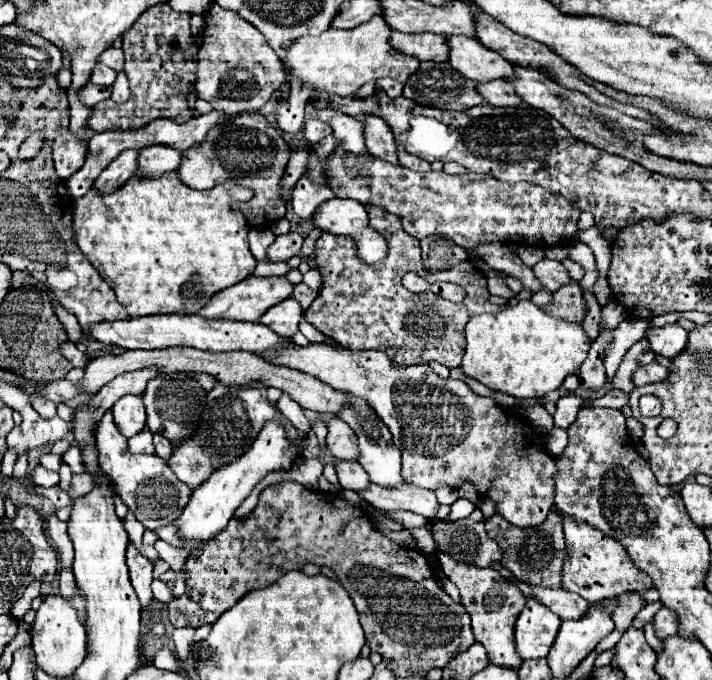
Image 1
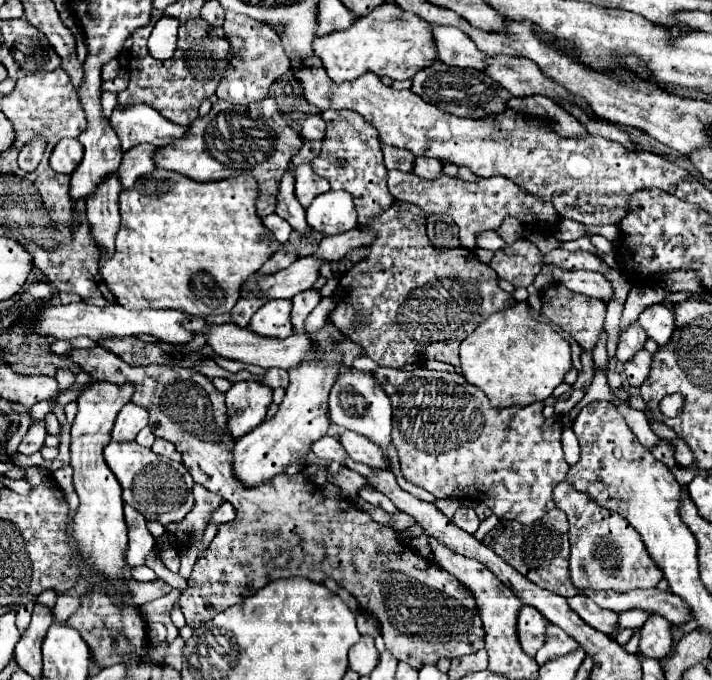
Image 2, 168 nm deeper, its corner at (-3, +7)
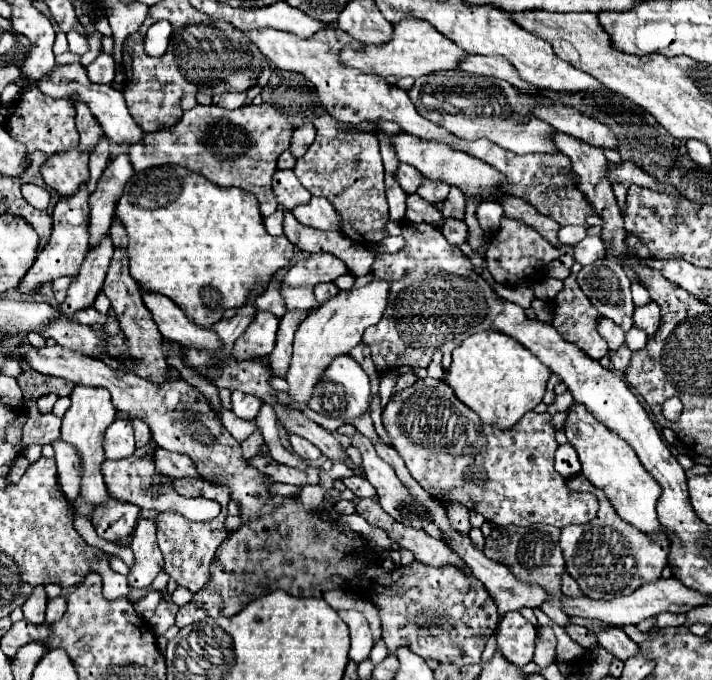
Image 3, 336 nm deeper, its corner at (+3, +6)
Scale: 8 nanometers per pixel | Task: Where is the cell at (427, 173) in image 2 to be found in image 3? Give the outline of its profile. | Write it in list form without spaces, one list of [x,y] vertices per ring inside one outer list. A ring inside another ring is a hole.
[[[424,178],[424,186],[418,190],[418,196],[422,196],[426,202],[430,204],[442,204],[448,198],[450,186],[446,186],[444,182],[428,182],[428,178]]]

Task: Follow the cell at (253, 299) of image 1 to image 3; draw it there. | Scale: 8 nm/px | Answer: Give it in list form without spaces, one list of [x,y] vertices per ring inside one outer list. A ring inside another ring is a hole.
[[[312,254],[294,264],[282,278],[288,286],[316,286],[320,282],[334,282],[338,276],[350,274],[348,266],[332,254]]]

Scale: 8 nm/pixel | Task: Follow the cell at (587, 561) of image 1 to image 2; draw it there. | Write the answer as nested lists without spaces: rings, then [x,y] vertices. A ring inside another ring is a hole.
[[[566,481],[554,489],[554,505],[568,515],[570,523],[570,575],[576,589],[612,589],[612,591],[632,591],[632,589],[652,589],[662,579],[660,569],[652,565],[646,555],[640,535],[620,517],[618,513],[608,513],[598,507],[588,495],[576,493]]]

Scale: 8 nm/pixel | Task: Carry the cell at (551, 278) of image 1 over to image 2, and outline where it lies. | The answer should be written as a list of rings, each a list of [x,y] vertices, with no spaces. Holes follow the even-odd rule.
[[[552,265],[552,277],[556,283],[576,291],[576,293],[582,293],[582,295],[588,295],[588,297],[596,297],[596,299],[602,299],[602,301],[610,301],[614,299],[612,295],[612,285],[610,281],[602,275],[602,273],[594,273],[594,271],[566,271],[566,269],[560,269],[556,265]]]

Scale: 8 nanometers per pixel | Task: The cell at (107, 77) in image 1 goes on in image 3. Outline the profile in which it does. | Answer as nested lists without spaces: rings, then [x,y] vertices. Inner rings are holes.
[[[100,54],[94,62],[86,66],[88,78],[96,84],[112,84],[114,80],[114,58],[110,54]]]

